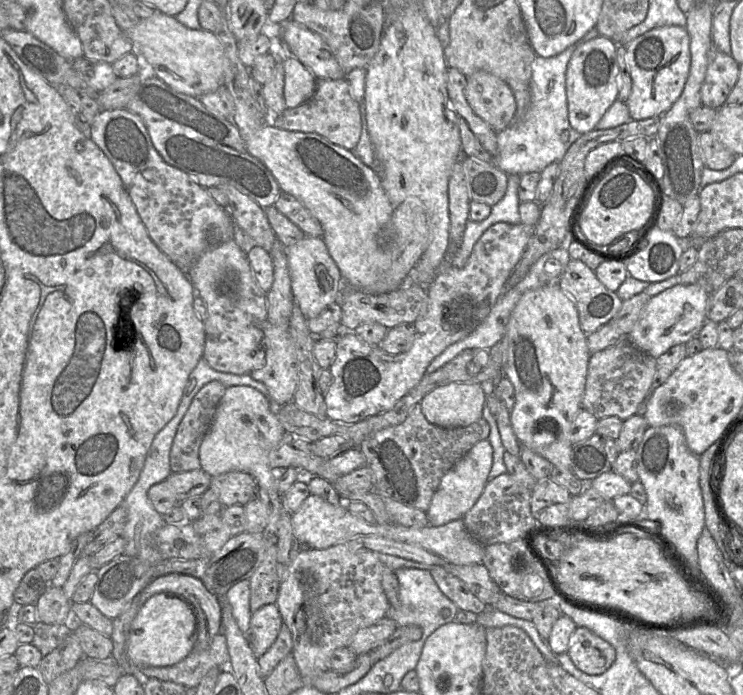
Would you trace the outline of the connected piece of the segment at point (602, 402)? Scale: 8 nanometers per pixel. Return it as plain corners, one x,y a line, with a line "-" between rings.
626,337
615,345
591,354
582,407
598,420
618,417
622,421
638,413
657,370
655,359
634,346

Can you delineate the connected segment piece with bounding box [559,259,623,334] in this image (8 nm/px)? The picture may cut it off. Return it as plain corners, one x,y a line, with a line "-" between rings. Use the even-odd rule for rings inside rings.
570,259
559,287
577,307
580,326
586,334
610,323
623,304
617,293
607,289
580,260

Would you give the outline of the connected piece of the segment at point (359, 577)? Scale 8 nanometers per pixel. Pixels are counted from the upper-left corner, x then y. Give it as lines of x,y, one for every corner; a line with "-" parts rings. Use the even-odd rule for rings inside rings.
378,536
353,538
323,550
297,546
280,582
276,605
283,625
292,635
290,654
295,659
300,678
330,671
328,663
334,651
348,646
359,630
386,616
389,604
382,577
387,569
429,571
432,567
444,568
446,562
422,548

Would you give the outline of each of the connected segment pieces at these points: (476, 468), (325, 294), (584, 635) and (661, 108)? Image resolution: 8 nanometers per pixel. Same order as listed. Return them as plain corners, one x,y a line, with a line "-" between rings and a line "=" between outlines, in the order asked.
482,440
476,443
472,449
443,476
430,507
426,512
431,525
442,526
452,521
462,520
465,514
476,504
483,494
486,484
490,480
493,461
494,454
491,443
487,440
=
304,236
296,244
284,248
287,258
294,303
307,320
318,316
327,306
336,302
344,287
341,272
328,252
321,237
=
577,627
571,636
567,654
582,672
598,676
615,662
616,649
587,628
=
682,26
654,28
630,41
625,49
625,71
632,80
626,104
632,120
663,116
680,97
689,75
691,54
688,31

